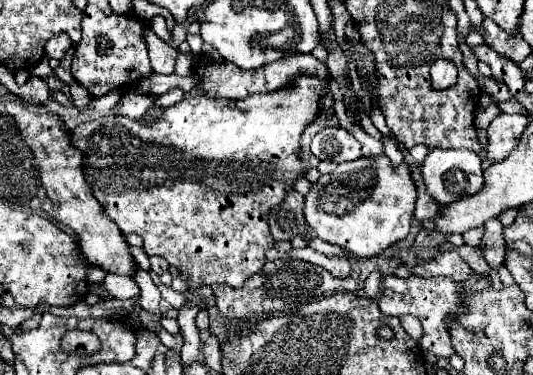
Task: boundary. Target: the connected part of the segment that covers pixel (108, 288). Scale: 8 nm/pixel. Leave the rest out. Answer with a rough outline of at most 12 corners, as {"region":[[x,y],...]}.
{"region":[[108,274],[100,288],[90,292],[106,294],[118,300],[134,300],[140,296],[132,276]]}

